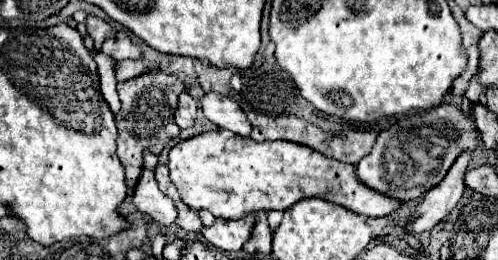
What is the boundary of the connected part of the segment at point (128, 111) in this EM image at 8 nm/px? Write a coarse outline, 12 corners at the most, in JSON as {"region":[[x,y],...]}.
{"region":[[144,73],[118,83],[118,159],[130,201],[142,151],[160,153],[184,83]]}

